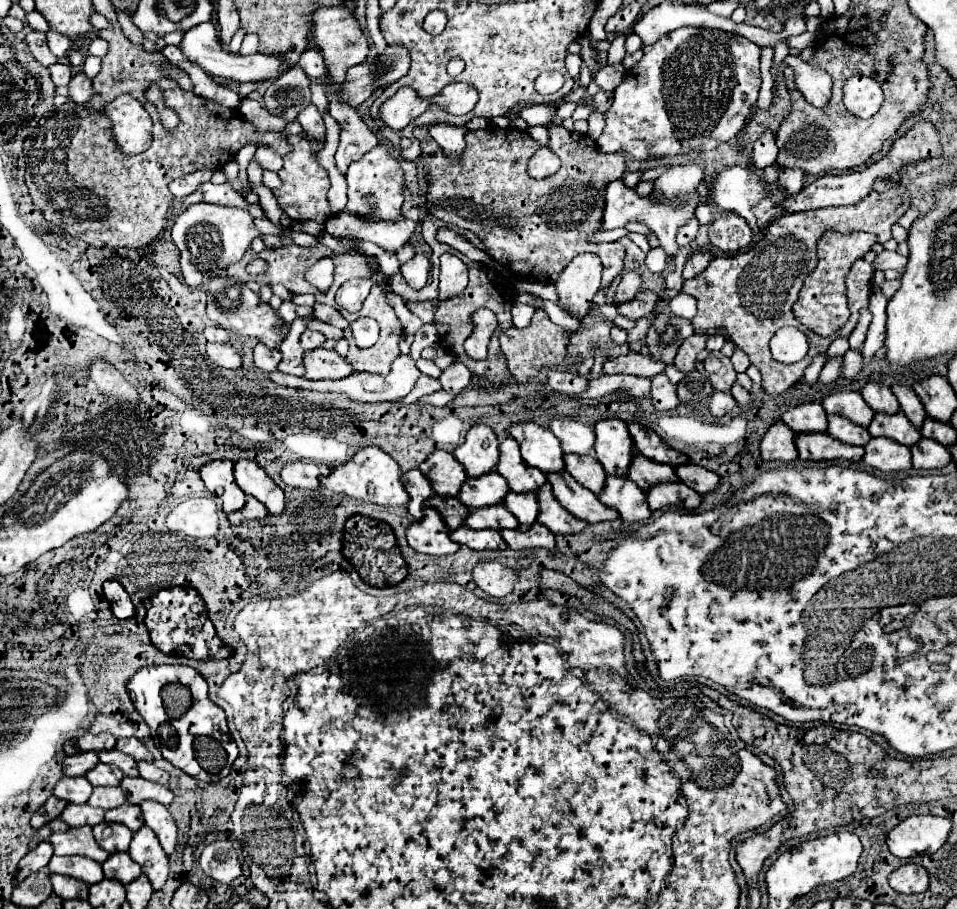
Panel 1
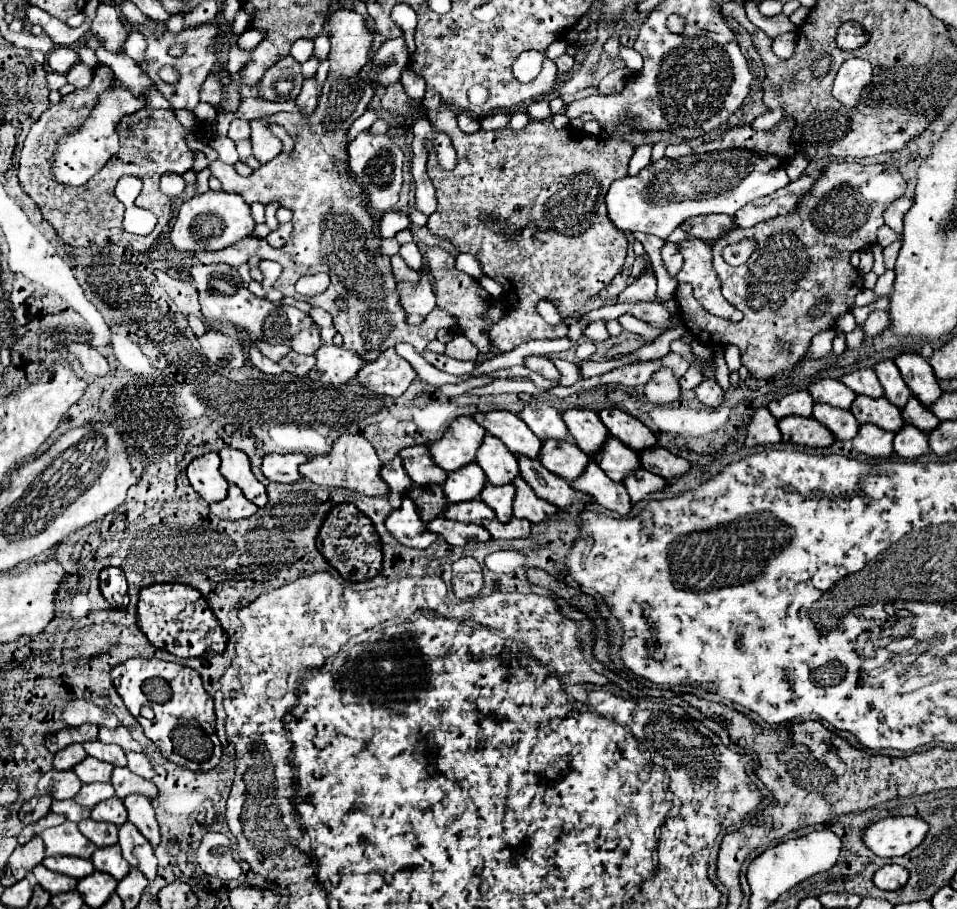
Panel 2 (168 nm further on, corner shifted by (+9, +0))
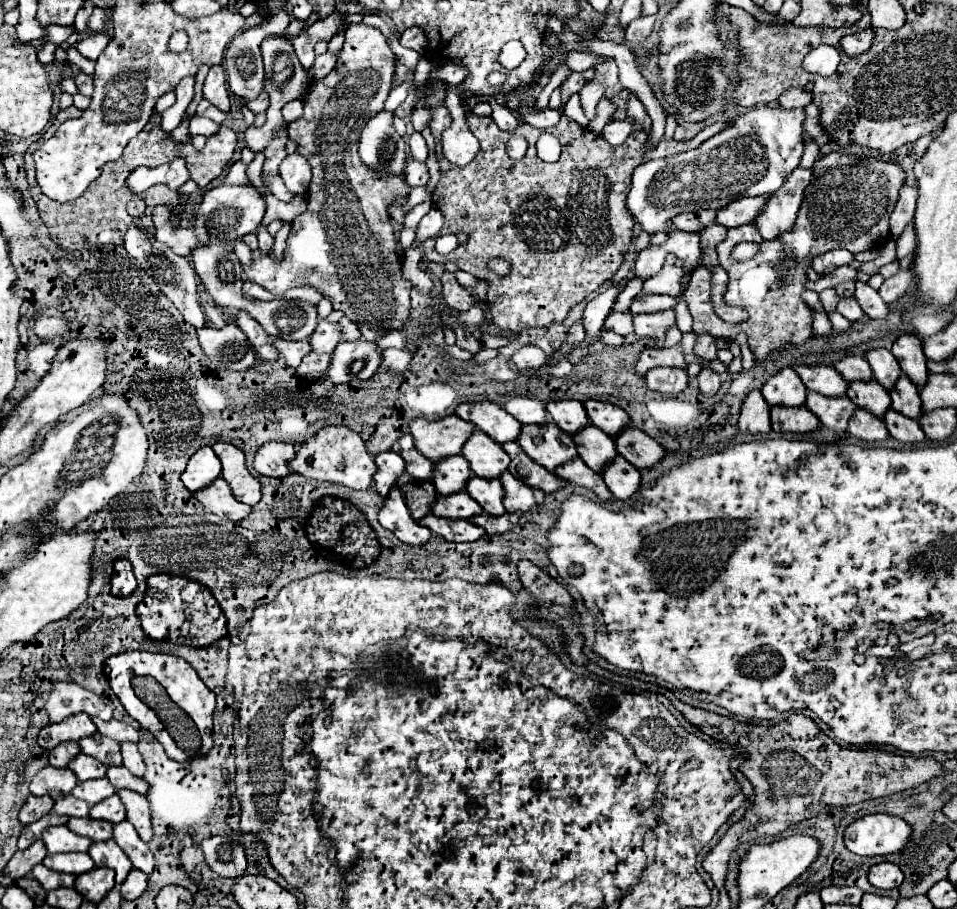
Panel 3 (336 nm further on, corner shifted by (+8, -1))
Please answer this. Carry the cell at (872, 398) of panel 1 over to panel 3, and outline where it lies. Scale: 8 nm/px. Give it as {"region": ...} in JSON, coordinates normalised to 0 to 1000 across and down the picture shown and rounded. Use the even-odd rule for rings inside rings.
{"region":[[[883,392],[879,396],[875,396],[870,400],[870,405],[885,418],[885,420],[891,420],[891,418],[910,418],[912,411],[910,411],[910,405],[906,400],[906,396],[902,392]]]}

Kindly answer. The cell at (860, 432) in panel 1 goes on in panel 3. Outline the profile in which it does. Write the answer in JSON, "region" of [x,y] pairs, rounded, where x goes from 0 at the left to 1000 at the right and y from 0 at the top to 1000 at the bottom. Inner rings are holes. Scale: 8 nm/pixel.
{"region":[[[850,429],[843,431],[841,444],[856,460],[856,464],[860,469],[864,469],[873,475],[883,475],[889,455],[896,451],[896,447],[885,436],[864,438],[864,436],[850,431]]]}

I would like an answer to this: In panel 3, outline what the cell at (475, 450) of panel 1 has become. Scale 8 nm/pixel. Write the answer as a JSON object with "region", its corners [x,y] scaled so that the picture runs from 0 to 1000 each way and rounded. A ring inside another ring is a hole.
{"region":[[[475,455],[452,464],[434,460],[427,464],[427,477],[432,480],[434,493],[450,508],[457,508],[457,504],[480,499],[484,486],[494,477],[494,469]]]}

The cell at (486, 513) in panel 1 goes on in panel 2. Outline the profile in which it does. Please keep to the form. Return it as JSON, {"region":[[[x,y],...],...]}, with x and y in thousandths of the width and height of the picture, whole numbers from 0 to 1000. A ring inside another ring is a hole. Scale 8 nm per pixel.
{"region":[[[502,549],[493,551],[483,551],[483,553],[472,553],[470,560],[464,564],[466,571],[481,573],[481,575],[504,575],[506,571],[518,571],[518,564]]]}

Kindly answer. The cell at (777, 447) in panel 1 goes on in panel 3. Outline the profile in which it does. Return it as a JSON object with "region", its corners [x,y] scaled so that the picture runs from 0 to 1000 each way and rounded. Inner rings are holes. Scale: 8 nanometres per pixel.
{"region":[[[785,429],[774,444],[772,473],[783,477],[801,477],[806,475],[804,462],[804,444],[795,436],[795,429]]]}

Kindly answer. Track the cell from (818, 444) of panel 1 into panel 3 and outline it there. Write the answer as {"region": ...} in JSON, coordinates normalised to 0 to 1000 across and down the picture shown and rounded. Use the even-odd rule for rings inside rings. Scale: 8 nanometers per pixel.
{"region":[[[806,447],[806,471],[810,475],[850,475],[856,462],[843,447]]]}

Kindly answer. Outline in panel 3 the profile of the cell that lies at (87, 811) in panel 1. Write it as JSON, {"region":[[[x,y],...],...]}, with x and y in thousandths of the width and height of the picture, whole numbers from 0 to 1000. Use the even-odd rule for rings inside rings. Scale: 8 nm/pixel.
{"region":[[[70,873],[70,876],[57,880],[55,893],[68,895],[68,898],[91,898],[93,895],[93,887],[87,880],[80,880],[78,876]]]}

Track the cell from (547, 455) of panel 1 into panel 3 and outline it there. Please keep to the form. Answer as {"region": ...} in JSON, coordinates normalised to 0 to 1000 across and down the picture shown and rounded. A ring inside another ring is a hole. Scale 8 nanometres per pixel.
{"region":[[[486,442],[480,444],[475,458],[492,464],[519,488],[536,486],[542,480],[542,464],[517,442]]]}

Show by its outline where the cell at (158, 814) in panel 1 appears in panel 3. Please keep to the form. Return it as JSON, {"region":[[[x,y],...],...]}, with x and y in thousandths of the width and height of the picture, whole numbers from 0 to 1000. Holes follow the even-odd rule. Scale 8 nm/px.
{"region":[[[122,869],[122,876],[133,889],[133,902],[141,909],[149,926],[156,926],[160,920],[158,913],[158,893],[156,893],[156,882],[152,876],[141,873],[139,869]]]}

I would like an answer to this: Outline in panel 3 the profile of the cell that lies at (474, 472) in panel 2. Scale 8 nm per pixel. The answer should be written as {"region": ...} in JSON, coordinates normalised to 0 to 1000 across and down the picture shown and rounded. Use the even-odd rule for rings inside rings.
{"region":[[[467,502],[452,510],[450,530],[463,546],[484,539],[488,526],[492,526],[492,517],[488,513],[488,506],[484,506],[484,502]]]}

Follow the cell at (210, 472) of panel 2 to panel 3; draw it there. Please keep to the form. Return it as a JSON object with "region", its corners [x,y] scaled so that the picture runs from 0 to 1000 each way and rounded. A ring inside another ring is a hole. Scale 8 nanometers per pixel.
{"region":[[[220,491],[208,493],[200,504],[189,521],[189,530],[197,541],[210,539],[216,535],[216,530],[225,528],[229,524],[229,504],[225,504],[225,497]]]}

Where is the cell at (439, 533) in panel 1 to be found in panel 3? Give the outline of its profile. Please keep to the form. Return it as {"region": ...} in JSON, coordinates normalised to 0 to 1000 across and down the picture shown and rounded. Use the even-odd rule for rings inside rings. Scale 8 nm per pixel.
{"region":[[[411,535],[400,550],[396,574],[400,581],[409,583],[419,596],[425,596],[429,601],[442,601],[450,590],[450,583],[429,570],[429,565],[425,563],[425,554],[421,552],[421,543],[415,535]]]}

